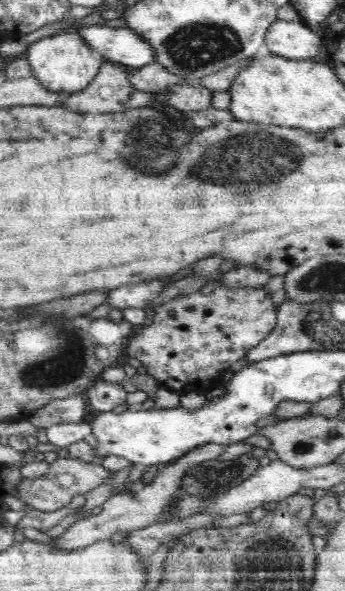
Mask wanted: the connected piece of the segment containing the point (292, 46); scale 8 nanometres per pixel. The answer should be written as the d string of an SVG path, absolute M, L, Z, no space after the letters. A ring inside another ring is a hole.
M276 20L267 29L265 45L270 54L295 61L312 59L319 55L321 38L310 26L297 21Z

